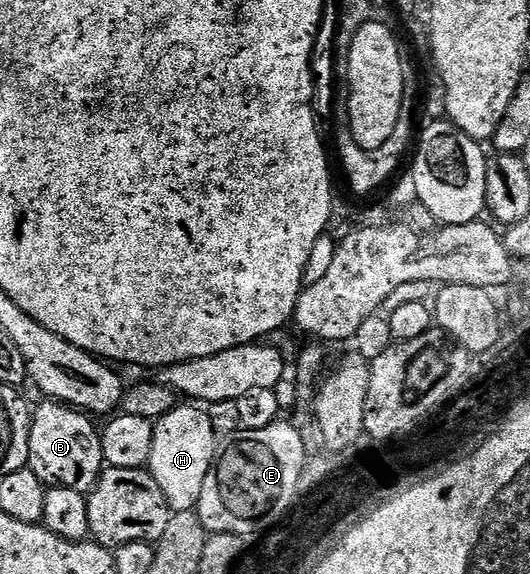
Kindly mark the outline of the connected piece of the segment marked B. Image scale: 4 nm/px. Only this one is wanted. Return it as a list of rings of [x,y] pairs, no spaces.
[[[40,402],[30,416],[28,425],[28,462],[26,467],[34,470],[38,478],[46,486],[53,488],[65,488],[66,490],[78,490],[89,493],[92,487],[100,481],[100,473],[104,471],[104,455],[102,454],[102,442],[98,428],[92,425],[93,417],[77,409],[68,407],[59,402]]]

